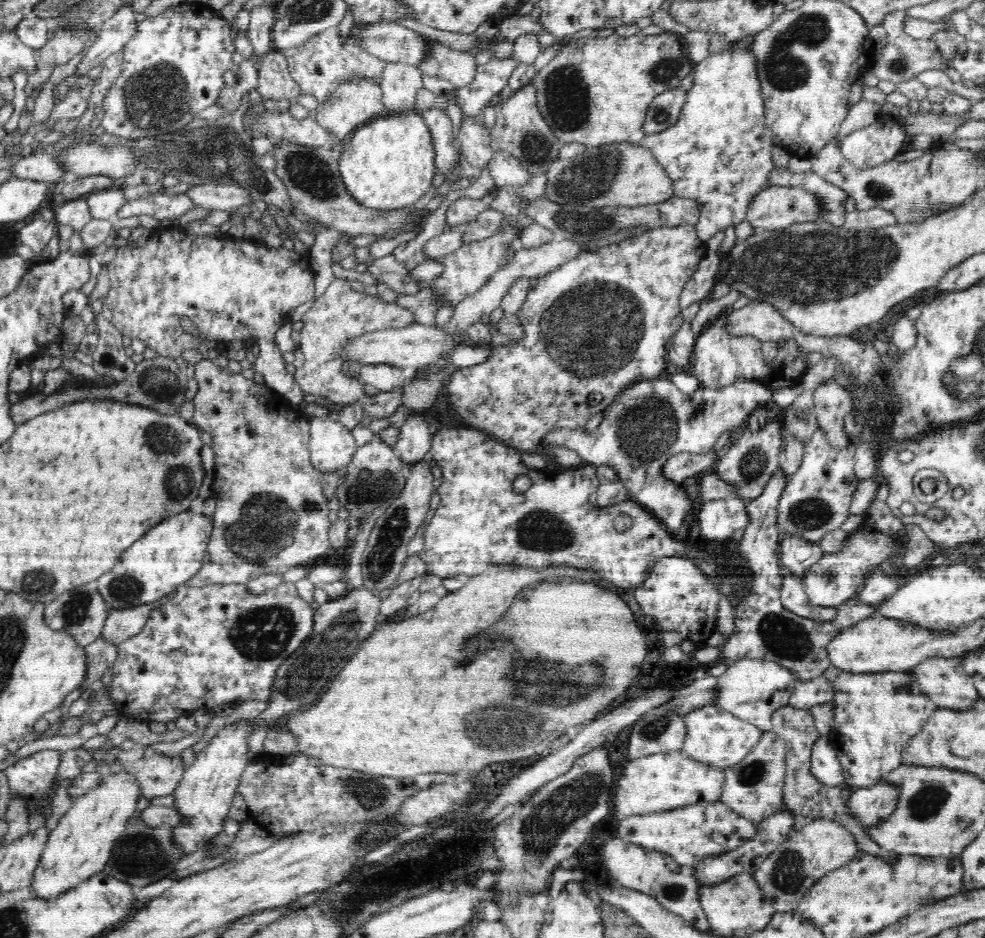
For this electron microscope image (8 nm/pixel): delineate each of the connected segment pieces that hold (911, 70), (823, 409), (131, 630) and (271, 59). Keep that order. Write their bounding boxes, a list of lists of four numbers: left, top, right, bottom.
[[870,10,950,85],[813,378,853,448],[100,603,152,645],[257,50,300,101]]

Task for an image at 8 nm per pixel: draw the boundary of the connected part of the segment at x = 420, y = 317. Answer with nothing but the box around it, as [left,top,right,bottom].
[395,285,439,325]

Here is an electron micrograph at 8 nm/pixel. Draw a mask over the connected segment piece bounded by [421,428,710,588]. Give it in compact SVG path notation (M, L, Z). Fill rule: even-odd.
M441 429L435 430L433 438L431 439L432 458L436 461L436 465L442 469L441 484L437 488L437 493L440 495L440 504L434 510L434 516L430 518L430 522L424 528L424 547L421 553L421 559L426 563L426 575L434 575L444 579L452 579L452 576L464 574L469 577L478 576L487 571L488 566L500 564L516 564L516 566L532 568L540 568L540 566L576 566L576 568L592 568L592 571L602 576L602 579L612 582L614 586L620 588L636 588L638 585L644 583L648 578L648 572L652 570L653 565L662 557L681 556L690 557L698 563L699 558L710 558L706 552L702 552L698 547L694 548L690 545L684 545L680 541L676 541L672 533L666 530L665 526L654 516L650 515L644 508L630 498L622 503L621 506L616 507L600 507L597 502L598 487L601 482L597 478L597 468L594 465L582 464L576 468L565 469L562 473L555 473L549 476L547 471L532 470L522 463L521 452L518 449L505 445L500 440L493 438L486 434L486 432L478 431L477 429ZM518 476L527 476L531 482L531 487L526 492L514 491L514 480ZM616 516L626 516L626 519L631 520L631 526L622 532L618 532L614 527L614 518Z

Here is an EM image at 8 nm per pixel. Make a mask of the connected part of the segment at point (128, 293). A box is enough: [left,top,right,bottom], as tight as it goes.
[101,228,315,408]

